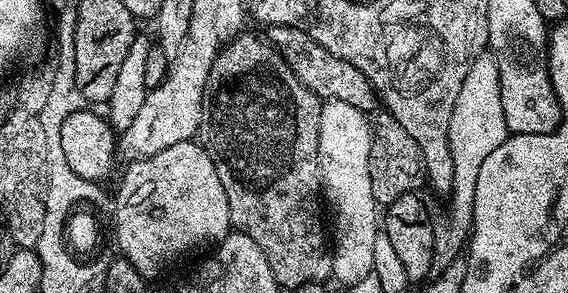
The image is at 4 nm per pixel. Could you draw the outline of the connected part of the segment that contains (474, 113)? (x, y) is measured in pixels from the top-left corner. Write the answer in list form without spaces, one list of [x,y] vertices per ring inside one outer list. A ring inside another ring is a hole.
[[[482,53],[479,57],[475,57],[475,61],[471,61],[471,69],[467,69],[467,77],[463,77],[455,109],[451,109],[449,148],[451,165],[454,166],[453,188],[447,192],[449,216],[446,217],[445,224],[442,227],[440,224],[433,232],[434,272],[443,273],[451,264],[462,258],[473,230],[475,180],[479,177],[479,169],[483,161],[487,161],[487,156],[494,149],[499,149],[499,145],[503,145],[503,141],[509,136],[507,117],[503,117],[499,65],[495,65],[493,55]]]

